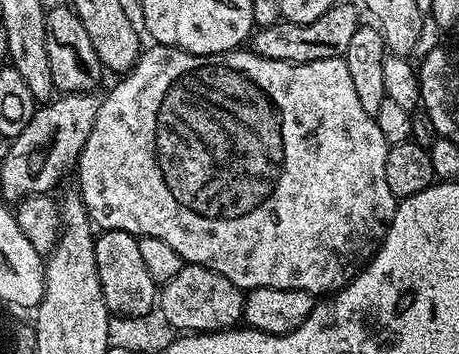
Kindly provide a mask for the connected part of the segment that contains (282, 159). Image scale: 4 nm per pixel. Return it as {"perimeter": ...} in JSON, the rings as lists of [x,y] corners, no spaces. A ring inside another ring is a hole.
{"perimeter":[[[154,44],[151,47],[151,50],[150,47],[143,49],[133,70],[119,77],[118,83],[104,94],[96,112],[96,124],[92,124],[92,132],[88,132],[88,140],[78,157],[77,189],[91,223],[102,230],[157,236],[180,252],[183,263],[212,268],[212,272],[228,276],[228,280],[244,292],[256,288],[292,288],[326,296],[348,285],[382,247],[390,221],[394,219],[396,199],[392,188],[388,188],[388,180],[384,180],[384,164],[390,146],[384,140],[374,115],[364,112],[360,105],[345,57],[285,62],[264,60],[264,56],[256,56],[249,48],[228,50],[225,54],[189,54],[175,46]]]}

